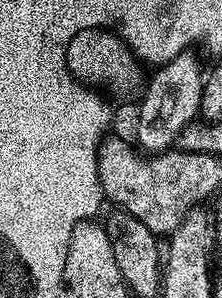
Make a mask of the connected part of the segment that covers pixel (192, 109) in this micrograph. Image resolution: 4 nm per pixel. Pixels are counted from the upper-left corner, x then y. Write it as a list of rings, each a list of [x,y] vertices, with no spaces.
[[[191,51],[181,53],[171,62],[158,66],[147,81],[147,90],[139,105],[139,118],[135,121],[134,140],[148,155],[168,152],[178,142],[183,128],[198,118],[195,116],[203,105],[203,73],[193,54]]]

